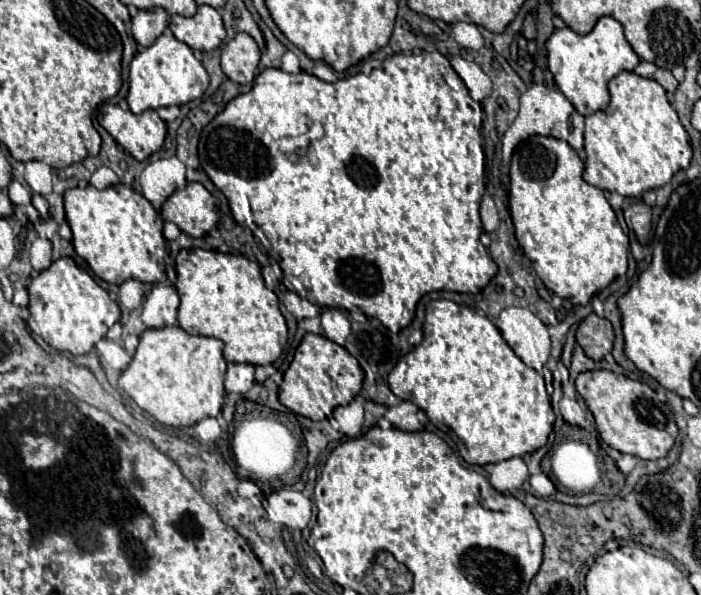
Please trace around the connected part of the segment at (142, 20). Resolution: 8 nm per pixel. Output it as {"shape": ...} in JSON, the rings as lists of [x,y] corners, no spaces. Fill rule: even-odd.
{"shape":[[[160,7],[138,11],[136,17],[132,19],[132,35],[136,43],[142,47],[150,47],[156,41],[156,37],[164,33],[164,29],[168,27],[168,21],[170,21],[170,15]]]}

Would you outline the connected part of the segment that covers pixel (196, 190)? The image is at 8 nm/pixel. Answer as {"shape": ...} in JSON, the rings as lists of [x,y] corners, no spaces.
{"shape":[[[188,183],[166,199],[162,217],[176,223],[190,237],[204,237],[220,219],[218,199],[202,183]]]}

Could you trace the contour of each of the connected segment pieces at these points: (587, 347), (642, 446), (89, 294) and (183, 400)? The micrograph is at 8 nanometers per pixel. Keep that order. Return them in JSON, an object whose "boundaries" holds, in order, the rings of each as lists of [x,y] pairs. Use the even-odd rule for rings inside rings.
{"boundaries":[[[[594,313],[588,315],[576,331],[576,343],[594,361],[604,359],[604,355],[608,355],[612,351],[612,341],[614,341],[614,329],[612,329],[610,321],[602,319]]],[[[598,369],[576,377],[576,391],[584,397],[588,409],[592,411],[602,441],[612,449],[640,459],[662,459],[672,449],[678,435],[674,415],[666,403],[658,401],[656,393],[646,383]]],[[[70,257],[54,261],[46,271],[32,277],[28,283],[28,293],[28,309],[32,321],[38,325],[38,335],[50,347],[58,351],[68,351],[72,355],[88,353],[102,337],[106,337],[110,325],[114,325],[120,319],[118,305]]],[[[162,327],[162,329],[146,329],[140,335],[140,345],[130,361],[128,369],[120,375],[118,387],[128,393],[140,409],[148,411],[160,423],[168,427],[190,427],[204,417],[216,417],[224,403],[224,375],[226,375],[226,359],[222,357],[224,343],[214,337],[190,335],[180,327]]]]}

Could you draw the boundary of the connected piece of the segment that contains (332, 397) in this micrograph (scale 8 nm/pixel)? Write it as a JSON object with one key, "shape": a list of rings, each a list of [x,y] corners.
{"shape":[[[304,335],[296,349],[296,355],[284,373],[284,383],[280,385],[280,403],[290,411],[308,417],[312,421],[326,419],[326,413],[336,405],[348,405],[354,401],[362,389],[364,371],[344,347],[324,339],[322,335]]]}

